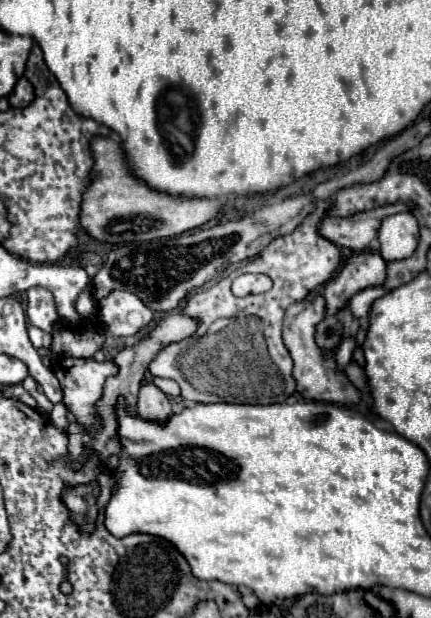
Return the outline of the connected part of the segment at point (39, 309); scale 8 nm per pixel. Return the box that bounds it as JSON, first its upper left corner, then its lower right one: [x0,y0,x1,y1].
[26,287,60,333]

